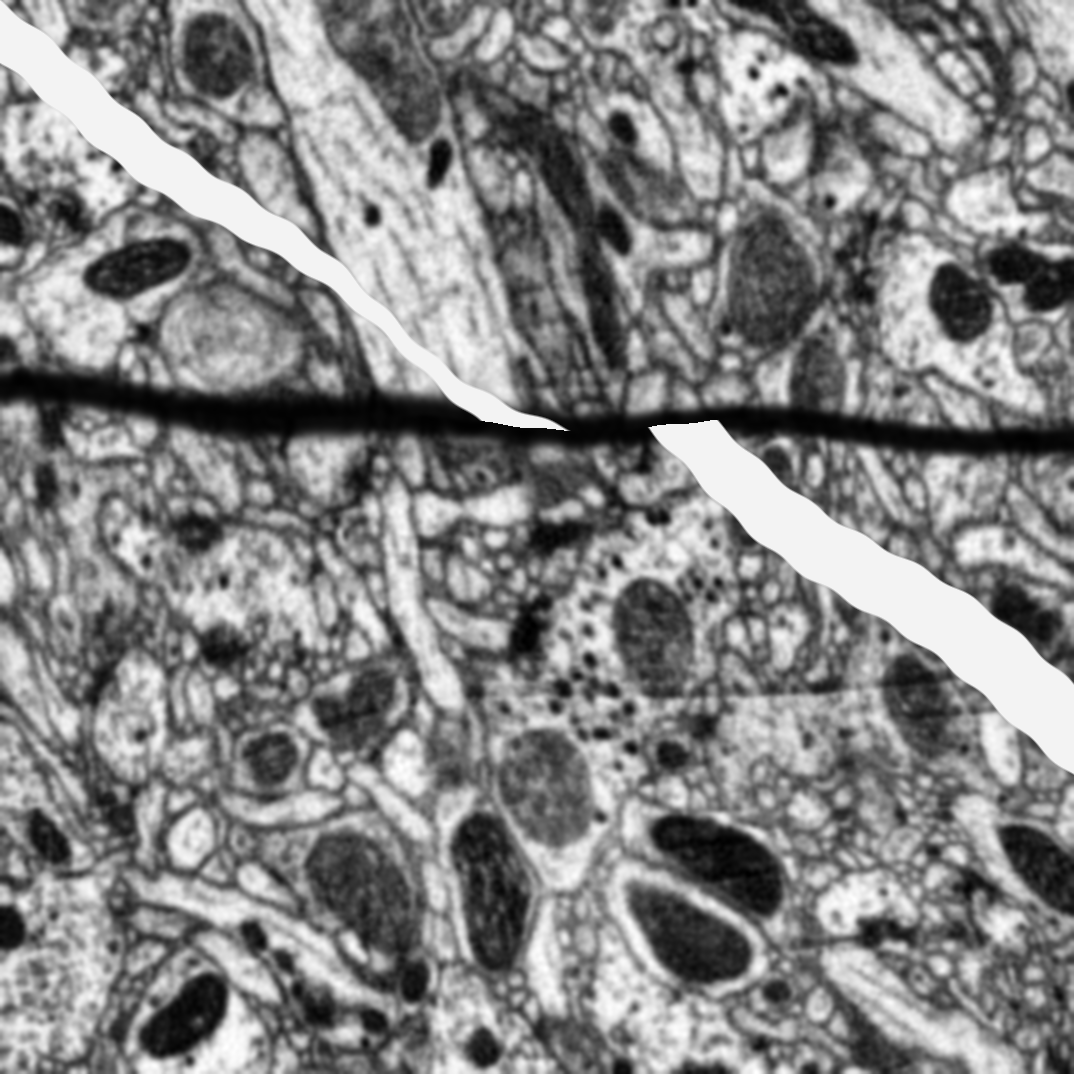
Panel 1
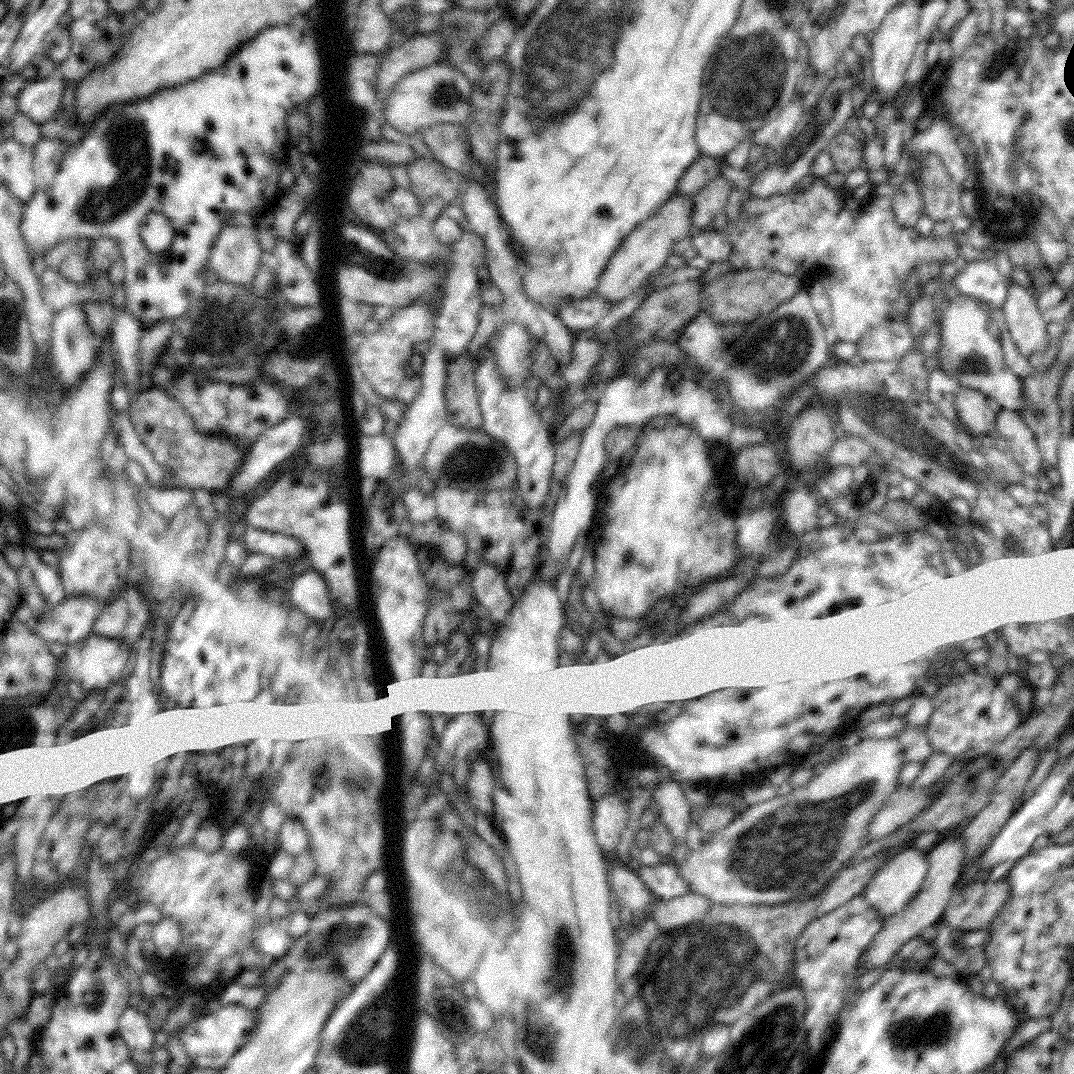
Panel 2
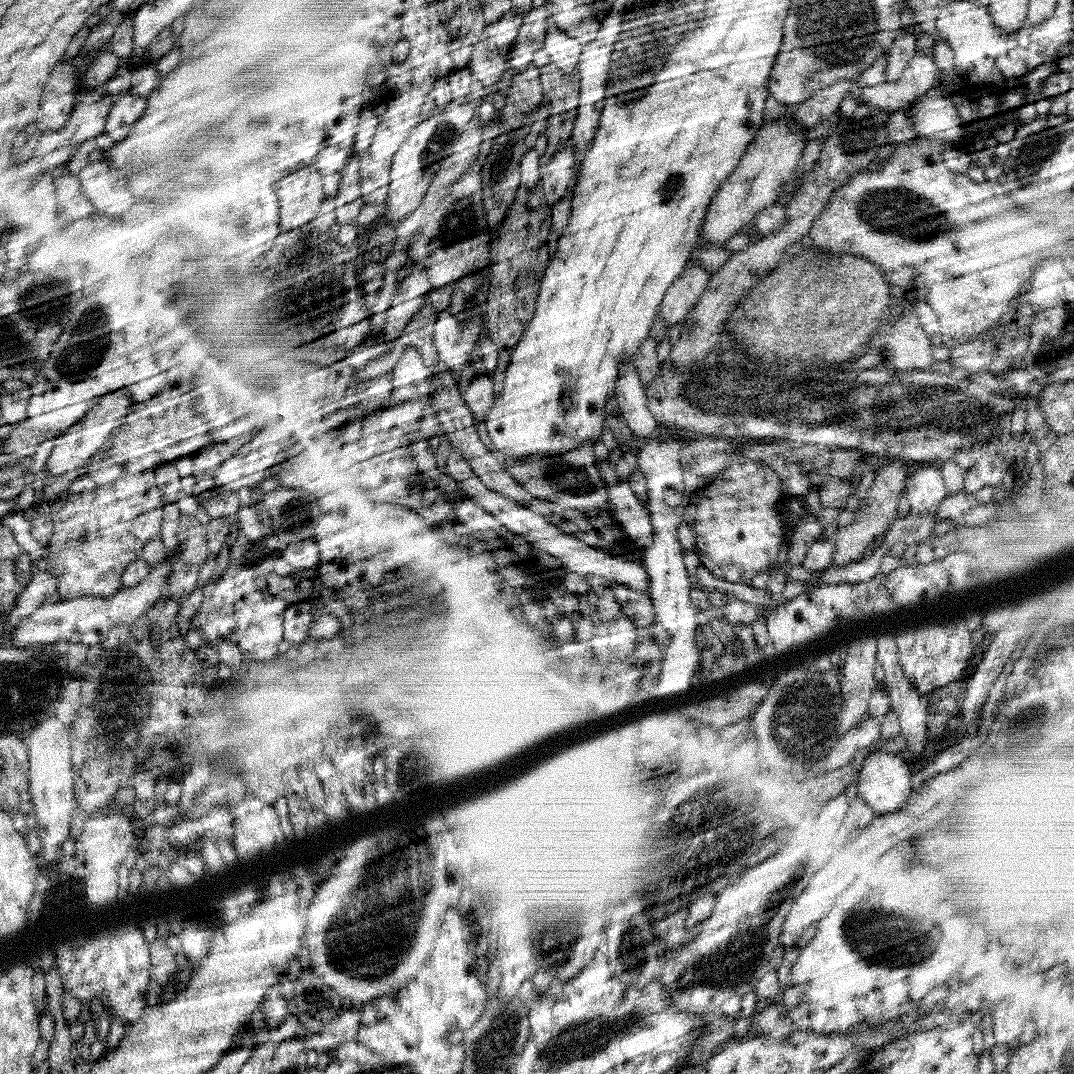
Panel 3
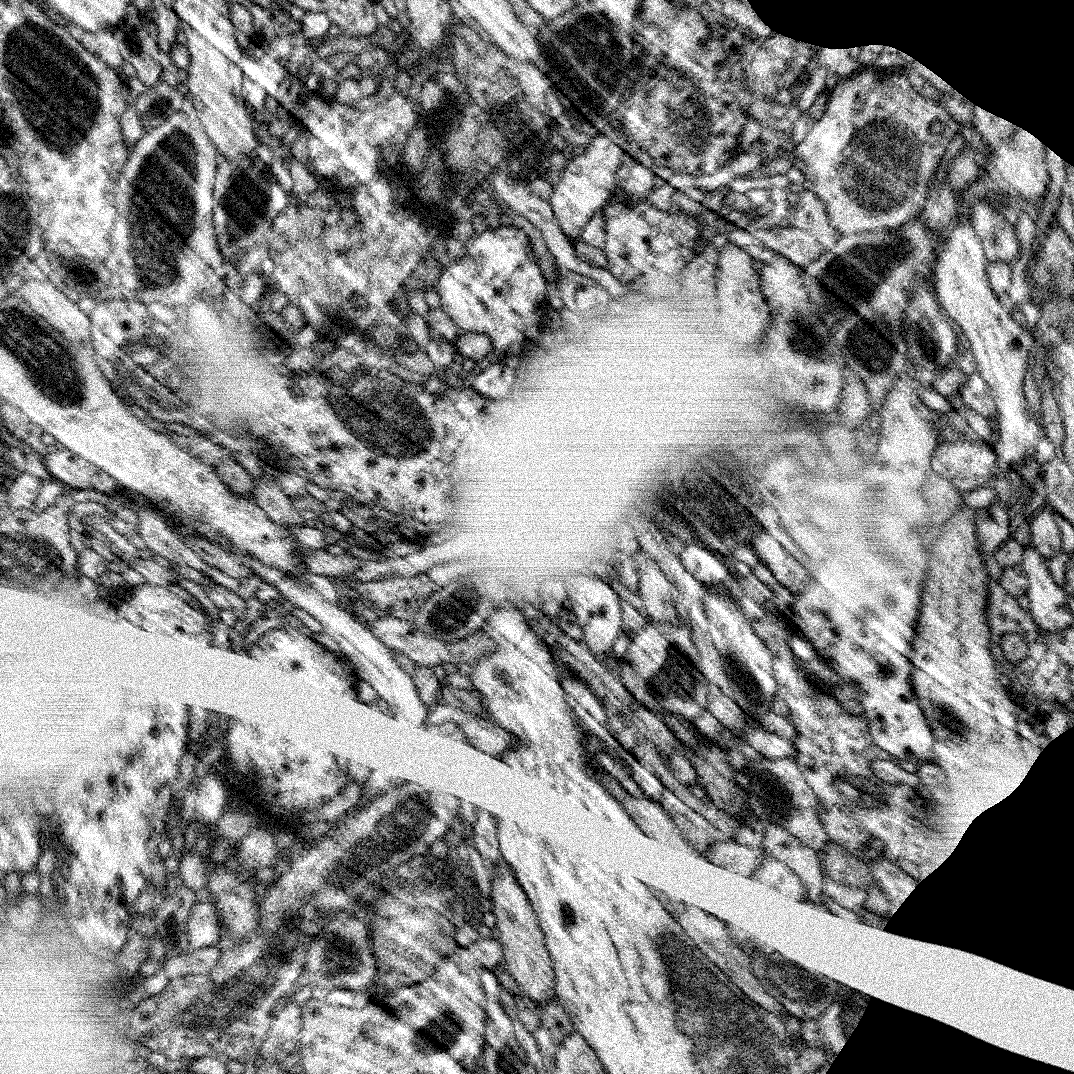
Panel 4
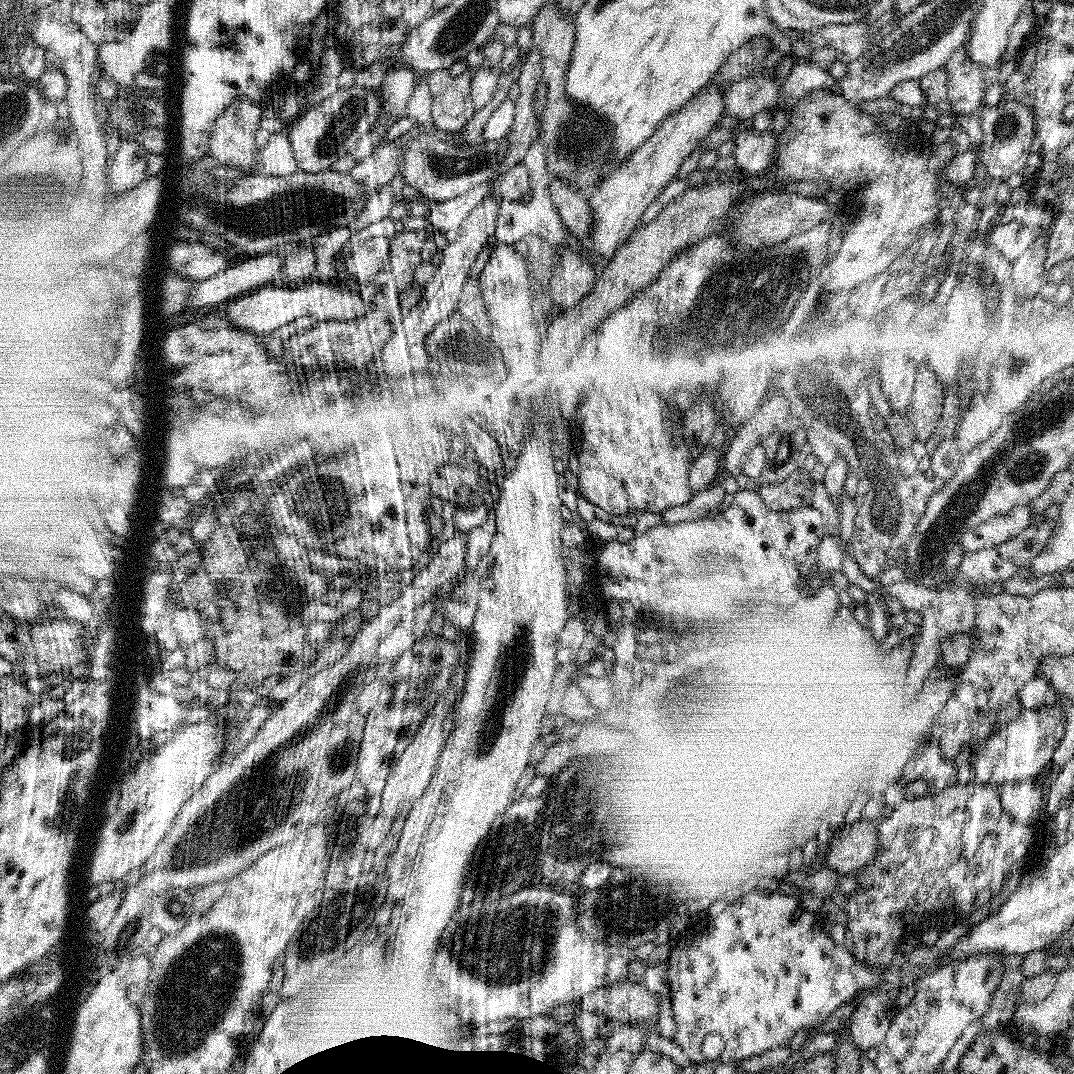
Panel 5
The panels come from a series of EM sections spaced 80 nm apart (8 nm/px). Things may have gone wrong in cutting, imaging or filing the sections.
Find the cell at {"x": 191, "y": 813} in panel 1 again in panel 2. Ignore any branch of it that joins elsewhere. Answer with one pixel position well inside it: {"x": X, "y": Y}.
{"x": 894, "y": 885}

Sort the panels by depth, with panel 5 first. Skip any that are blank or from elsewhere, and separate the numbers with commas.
5, 2, 4, 3, 1

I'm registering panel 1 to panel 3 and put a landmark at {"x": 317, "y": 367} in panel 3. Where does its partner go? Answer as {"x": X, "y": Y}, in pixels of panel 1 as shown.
{"x": 764, "y": 365}

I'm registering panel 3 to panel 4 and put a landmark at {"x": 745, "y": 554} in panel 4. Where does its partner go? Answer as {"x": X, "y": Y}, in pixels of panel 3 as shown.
{"x": 328, "y": 244}

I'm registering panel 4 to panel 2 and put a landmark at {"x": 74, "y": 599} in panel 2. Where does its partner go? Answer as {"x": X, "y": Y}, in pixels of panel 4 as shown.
{"x": 637, "y": 214}

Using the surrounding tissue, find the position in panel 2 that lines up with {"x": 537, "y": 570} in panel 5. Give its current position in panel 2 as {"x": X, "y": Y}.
{"x": 549, "y": 761}

